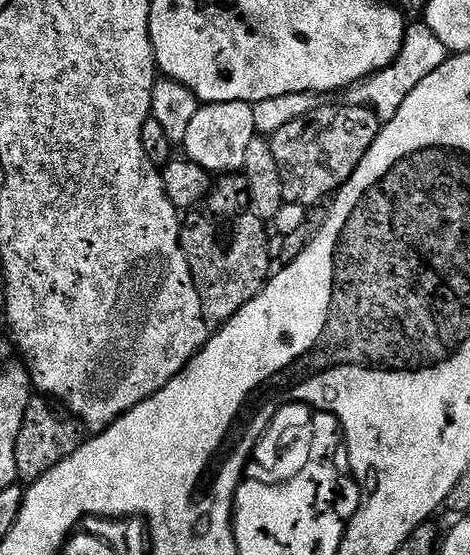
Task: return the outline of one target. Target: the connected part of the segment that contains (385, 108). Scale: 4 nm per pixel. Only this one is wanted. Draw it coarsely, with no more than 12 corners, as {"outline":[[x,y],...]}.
{"outline":[[423,22],[390,66],[347,89],[387,122],[450,53]]}

